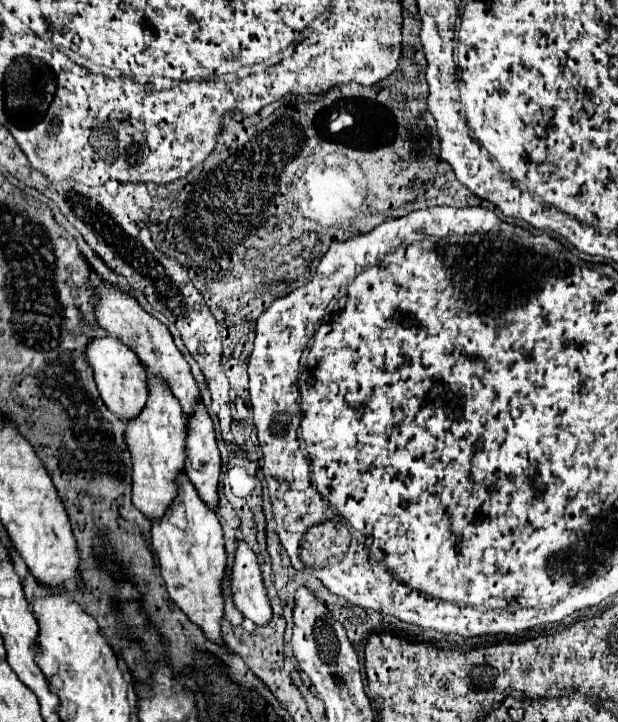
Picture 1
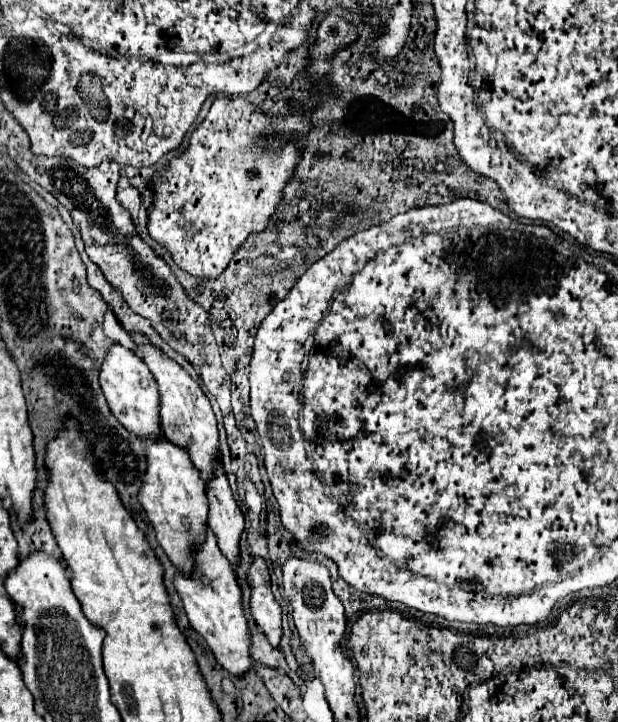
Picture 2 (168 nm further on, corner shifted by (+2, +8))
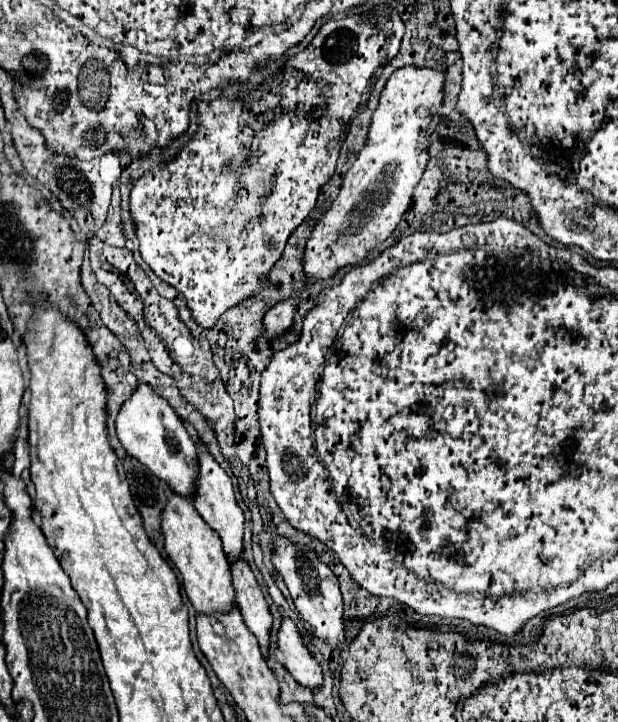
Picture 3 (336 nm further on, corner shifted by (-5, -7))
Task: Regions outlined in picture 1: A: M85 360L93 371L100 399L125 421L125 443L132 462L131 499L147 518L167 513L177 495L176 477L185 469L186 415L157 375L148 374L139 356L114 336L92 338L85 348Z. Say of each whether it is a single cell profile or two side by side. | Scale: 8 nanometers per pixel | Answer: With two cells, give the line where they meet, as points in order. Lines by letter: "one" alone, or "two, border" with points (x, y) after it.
A: two, border (148, 374), (146, 377), (148, 391), (144, 406), (125, 421)

